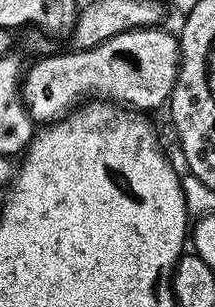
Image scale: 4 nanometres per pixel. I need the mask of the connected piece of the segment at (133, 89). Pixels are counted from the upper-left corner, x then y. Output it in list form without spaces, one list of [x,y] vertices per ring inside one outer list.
[[[142,29],[140,31],[124,31],[123,33],[119,33],[115,37],[111,37],[107,41],[103,41],[99,44],[98,47],[92,47],[90,51],[75,51],[70,50],[68,52],[69,55],[53,55],[54,53],[46,54],[44,57],[38,58],[41,59],[37,64],[34,65],[33,68],[26,70],[23,75],[23,82],[20,84],[19,92],[21,102],[25,105],[25,110],[29,112],[30,119],[34,121],[40,121],[40,119],[45,119],[41,121],[56,121],[62,116],[66,114],[74,105],[72,103],[77,103],[80,99],[85,98],[87,95],[102,95],[105,98],[105,101],[113,101],[109,99],[115,99],[116,104],[124,105],[129,109],[136,109],[141,113],[150,113],[149,111],[153,111],[156,107],[164,108],[166,106],[169,95],[173,91],[173,86],[175,85],[175,81],[177,80],[177,68],[181,63],[181,49],[179,46],[179,39],[176,34],[173,35],[169,31],[161,31],[162,29]]]

